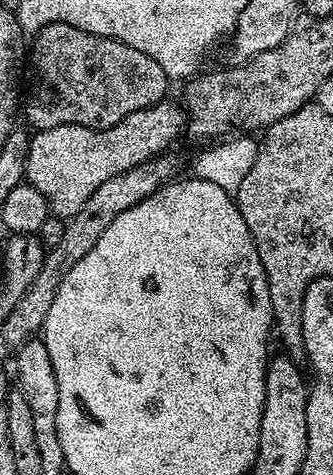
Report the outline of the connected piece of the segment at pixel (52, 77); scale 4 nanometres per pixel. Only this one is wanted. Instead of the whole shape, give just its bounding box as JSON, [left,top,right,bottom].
[25,24,168,131]

